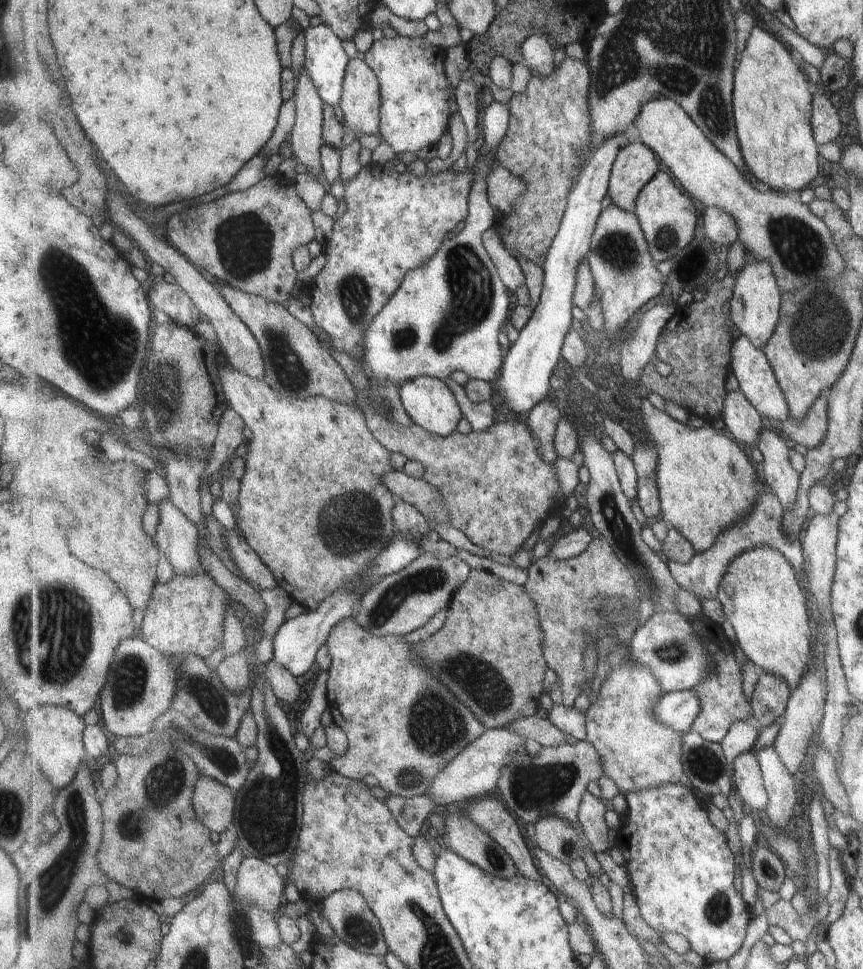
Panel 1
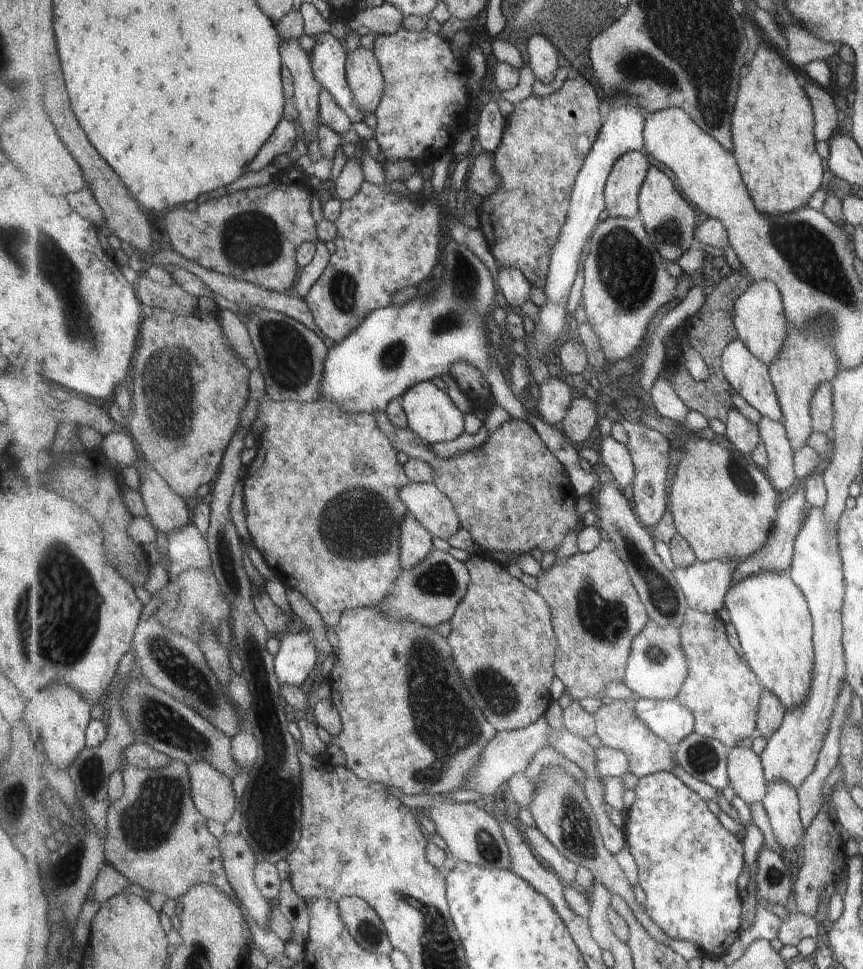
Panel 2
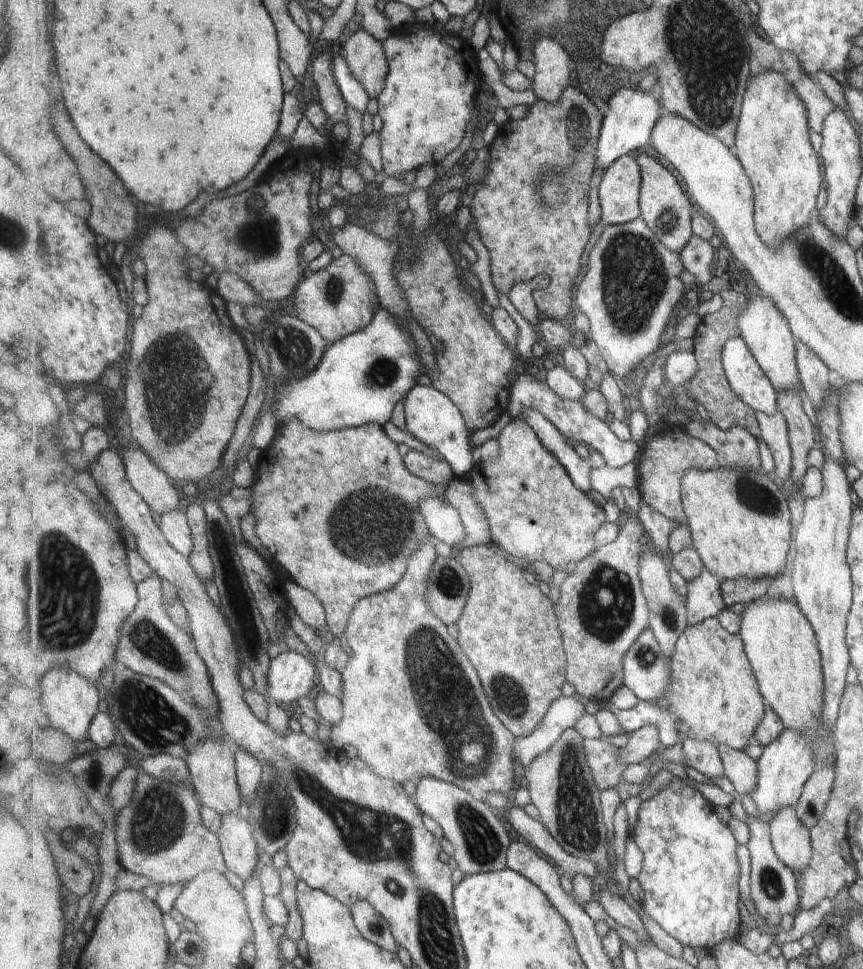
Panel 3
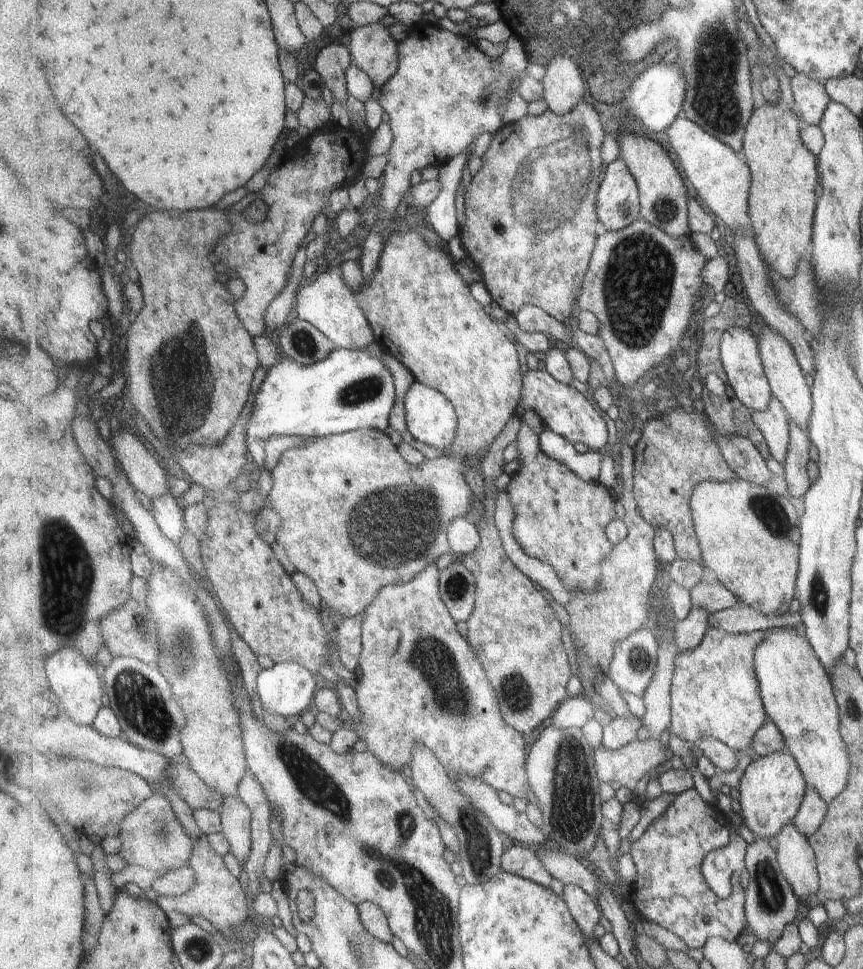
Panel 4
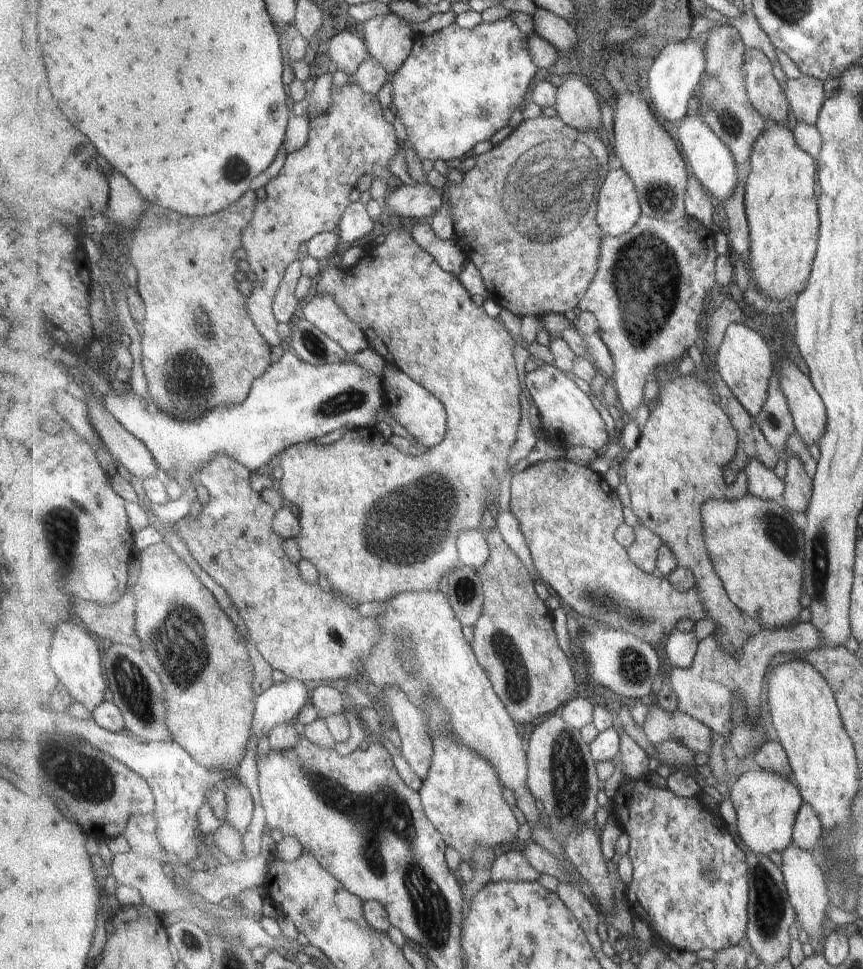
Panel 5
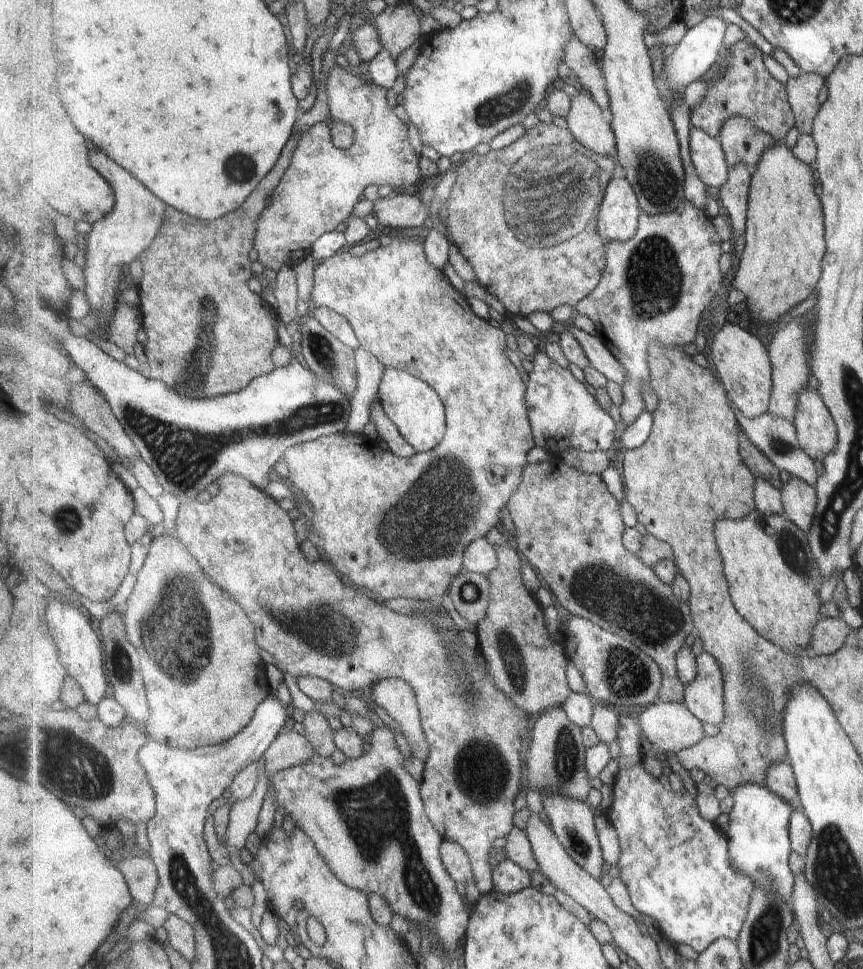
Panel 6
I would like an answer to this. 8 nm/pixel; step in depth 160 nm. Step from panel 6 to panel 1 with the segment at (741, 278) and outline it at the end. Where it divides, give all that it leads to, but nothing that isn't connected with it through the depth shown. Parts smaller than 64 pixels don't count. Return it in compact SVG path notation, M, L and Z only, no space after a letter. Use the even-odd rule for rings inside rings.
M760 24L757 28L753 27L746 46L747 50L743 54L735 80L735 120L743 158L746 159L754 179L763 188L796 196L807 189L819 174L819 145L815 141L812 123L815 95L811 93L805 74L795 64L789 47L767 26Z

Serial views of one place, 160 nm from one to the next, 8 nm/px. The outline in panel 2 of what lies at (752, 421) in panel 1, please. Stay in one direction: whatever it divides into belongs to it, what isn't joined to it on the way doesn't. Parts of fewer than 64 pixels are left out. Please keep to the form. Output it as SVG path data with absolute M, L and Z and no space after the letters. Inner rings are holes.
M733 408L728 414L725 436L736 451L750 457L759 444L760 428L753 426L741 412Z

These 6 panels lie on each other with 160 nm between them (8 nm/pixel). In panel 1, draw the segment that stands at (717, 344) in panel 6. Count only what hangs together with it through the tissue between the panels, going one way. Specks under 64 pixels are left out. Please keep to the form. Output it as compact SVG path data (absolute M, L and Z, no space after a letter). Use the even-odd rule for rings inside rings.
M739 337L732 346L732 373L739 383L739 389L749 398L749 402L759 410L759 413L770 420L787 420L790 418L791 406L787 402L786 391L781 387L774 367L767 359L765 352L760 350L749 338Z

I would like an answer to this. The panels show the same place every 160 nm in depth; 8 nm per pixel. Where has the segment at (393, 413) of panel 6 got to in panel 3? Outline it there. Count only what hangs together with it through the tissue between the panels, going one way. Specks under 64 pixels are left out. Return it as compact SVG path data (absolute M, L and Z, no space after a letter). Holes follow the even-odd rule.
M416 385L404 401L406 412L405 431L412 437L423 442L428 447L437 451L444 461L451 467L457 477L465 477L474 468L473 454L471 454L471 430L467 429L466 420L462 416L460 409L442 392L436 390L432 385Z

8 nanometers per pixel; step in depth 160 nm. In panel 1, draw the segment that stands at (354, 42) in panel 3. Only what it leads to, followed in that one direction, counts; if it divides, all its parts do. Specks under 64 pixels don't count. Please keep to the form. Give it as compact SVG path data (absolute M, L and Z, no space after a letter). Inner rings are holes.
M359 56L351 58L348 63L340 108L344 114L343 122L347 125L348 130L353 131L357 137L360 134L369 136L380 133L382 94L378 76Z

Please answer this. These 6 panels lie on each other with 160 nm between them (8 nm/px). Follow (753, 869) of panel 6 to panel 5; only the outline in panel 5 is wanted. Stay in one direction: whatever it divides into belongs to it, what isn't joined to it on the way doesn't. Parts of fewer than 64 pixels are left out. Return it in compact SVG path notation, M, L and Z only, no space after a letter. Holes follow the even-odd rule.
M765 769L749 771L737 780L728 797L738 814L738 835L754 853L767 856L771 852L782 854L792 843L796 818L804 803L794 779Z

